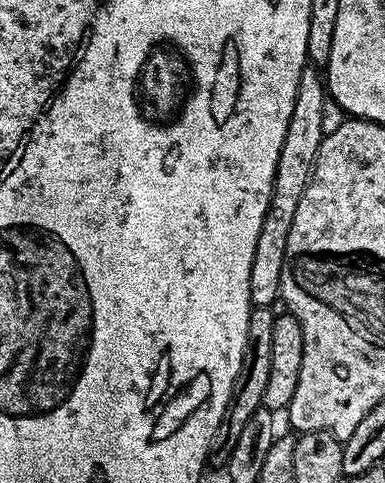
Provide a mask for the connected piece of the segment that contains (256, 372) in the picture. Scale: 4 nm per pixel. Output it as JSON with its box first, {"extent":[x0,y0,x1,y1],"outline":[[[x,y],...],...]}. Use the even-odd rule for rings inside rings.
{"extent":[210,307,277,465],"outline":[[[253,307],[250,322],[246,326],[246,350],[242,354],[242,366],[238,370],[238,378],[232,387],[232,400],[224,411],[222,422],[216,431],[216,439],[212,441],[210,453],[211,463],[227,465],[230,454],[238,442],[238,434],[242,434],[242,426],[254,414],[254,410],[262,407],[262,393],[266,390],[266,382],[270,382],[270,349],[274,318],[277,313],[272,308]]]}

